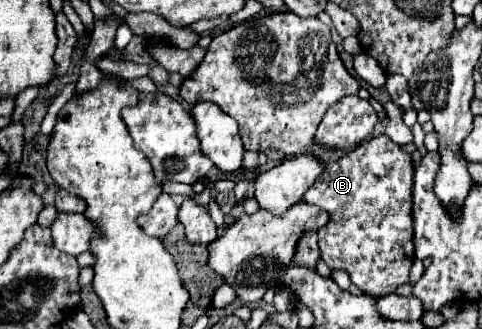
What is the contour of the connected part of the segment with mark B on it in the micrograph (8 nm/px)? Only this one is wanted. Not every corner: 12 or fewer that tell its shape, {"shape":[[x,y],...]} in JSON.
{"shape":[[386,134],[310,190],[322,260],[368,296],[408,282],[412,156]]}

